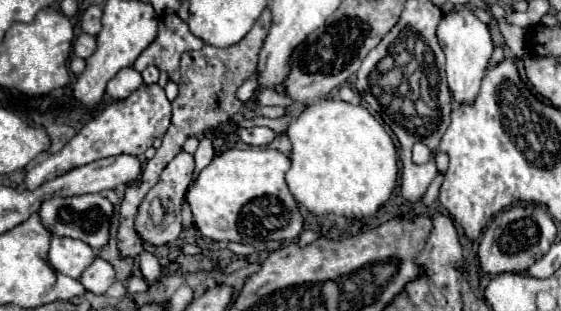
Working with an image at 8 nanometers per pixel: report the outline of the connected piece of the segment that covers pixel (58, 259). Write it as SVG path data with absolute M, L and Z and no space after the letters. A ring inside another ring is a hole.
M52 235L48 259L58 273L64 273L72 279L80 279L82 271L86 271L86 267L90 267L90 263L96 259L96 253L90 245L82 241Z

